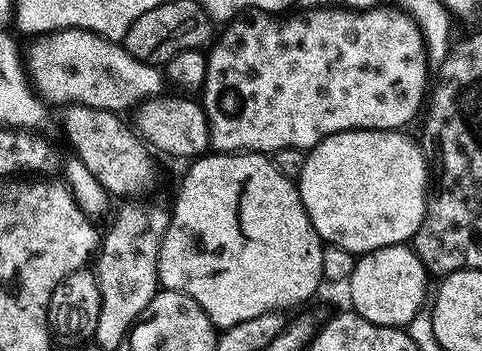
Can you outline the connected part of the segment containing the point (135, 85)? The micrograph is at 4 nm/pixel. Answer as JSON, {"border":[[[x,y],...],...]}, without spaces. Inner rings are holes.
{"border":[[[65,28],[58,33],[59,36],[59,62],[37,62],[35,49],[26,49],[25,67],[29,79],[37,89],[40,97],[62,102],[72,102],[103,108],[107,112],[122,113],[122,108],[134,109],[145,100],[153,100],[164,95],[163,84],[165,76],[156,65],[147,64],[136,56],[130,56],[122,43],[106,40],[96,32],[86,32],[84,28]]]}

